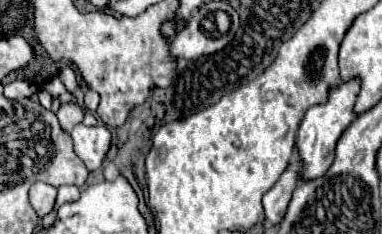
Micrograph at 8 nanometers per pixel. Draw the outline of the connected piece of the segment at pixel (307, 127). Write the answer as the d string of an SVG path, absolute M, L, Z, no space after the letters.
M359 80L339 84L331 90L331 96L329 96L327 104L311 106L305 112L305 118L301 120L301 126L297 130L297 144L295 144L297 152L299 152L299 158L303 162L303 172L301 172L303 182L309 182L309 180L315 180L315 178L323 176L327 172L327 168L331 166L335 144L337 144L339 136L351 124L351 120L355 120L353 104L357 100L357 94L359 94Z

